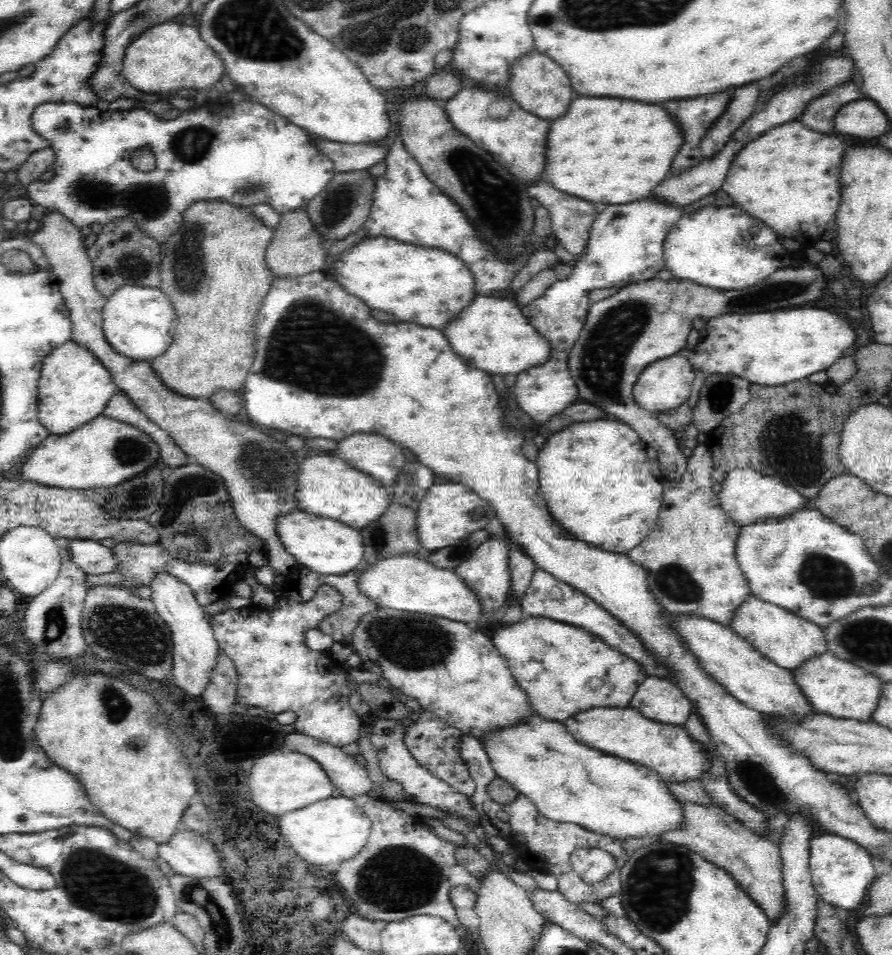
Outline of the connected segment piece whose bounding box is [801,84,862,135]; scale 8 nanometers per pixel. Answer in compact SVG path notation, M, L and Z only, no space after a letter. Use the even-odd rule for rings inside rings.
M854 84L832 89L831 93L812 101L804 110L801 120L814 132L832 135L837 130L836 112L849 102L857 101L860 98L862 96L856 92Z

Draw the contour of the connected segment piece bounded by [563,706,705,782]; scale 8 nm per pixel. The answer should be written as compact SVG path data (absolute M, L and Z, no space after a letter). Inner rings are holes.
M630 706L590 708L582 714L570 716L563 724L576 742L593 747L611 757L646 766L663 782L696 779L705 764L701 747L691 742L681 725L669 725L647 719Z

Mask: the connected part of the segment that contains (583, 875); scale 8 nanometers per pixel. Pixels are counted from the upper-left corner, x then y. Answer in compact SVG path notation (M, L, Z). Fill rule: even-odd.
M592 847L575 850L571 854L571 865L579 877L588 884L604 880L615 870L614 859L603 850Z

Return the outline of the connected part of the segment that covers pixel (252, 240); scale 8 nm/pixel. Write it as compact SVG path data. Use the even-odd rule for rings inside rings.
M198 198L192 200L188 204L188 208L182 212L180 222L178 222L178 229L174 230L166 240L163 242L162 258L160 267L161 284L158 286L159 290L166 294L172 302L172 307L177 314L177 327L174 329L174 334L170 346L153 358L153 367L157 370L160 378L174 390L180 394L188 395L192 398L202 398L208 400L216 388L225 388L226 390L236 391L242 388L246 374L252 366L252 332L251 322L252 316L256 314L256 310L260 307L262 298L267 294L271 281L275 278L272 273L272 268L268 267L266 261L266 249L270 238L272 238L274 228L266 226L258 216L254 216L254 212L250 209L251 206L242 206L241 204L234 204L225 198Z

